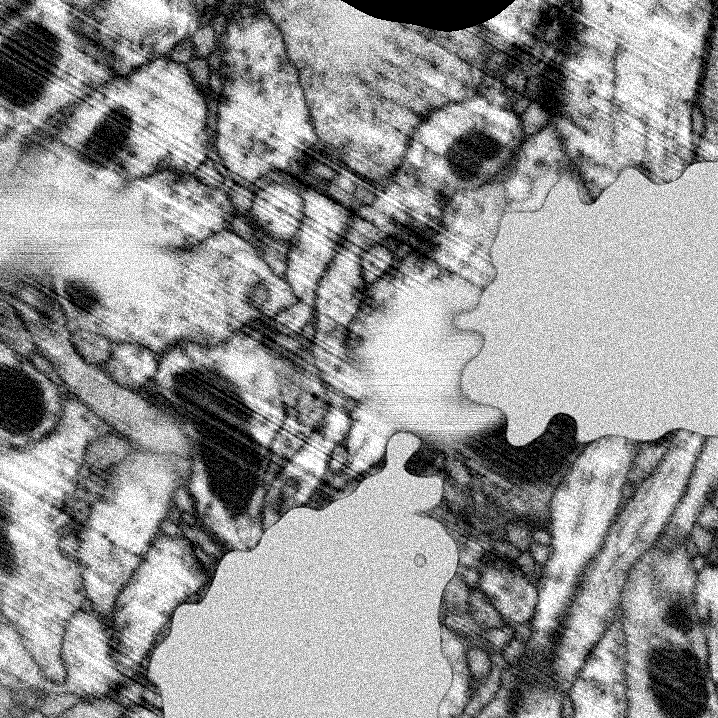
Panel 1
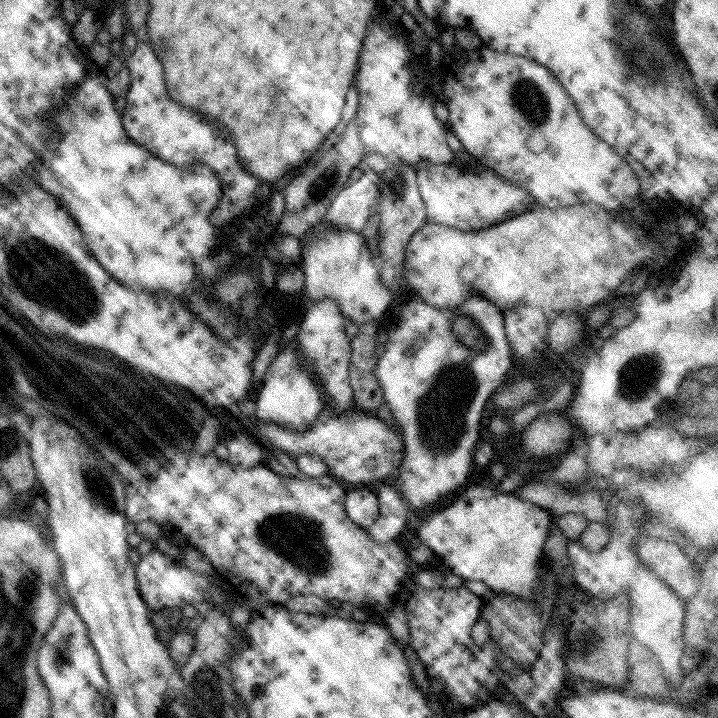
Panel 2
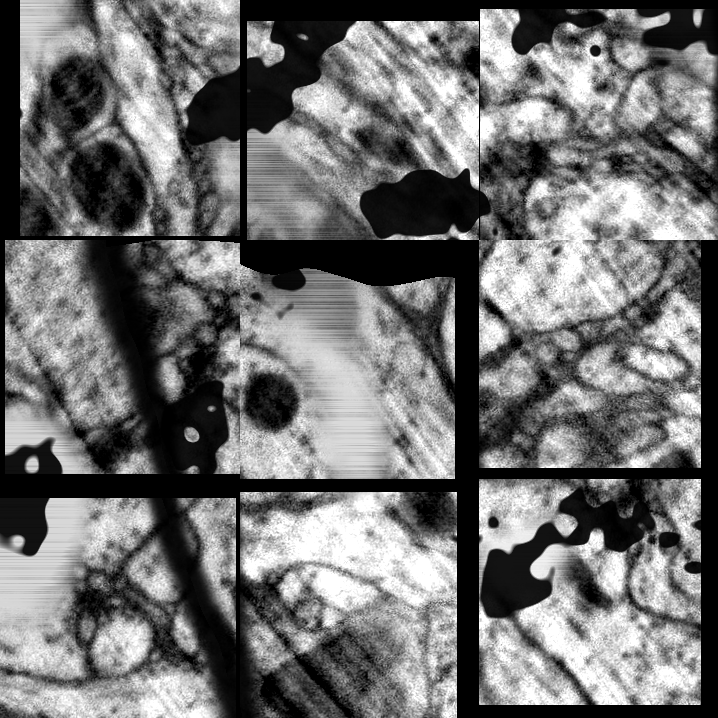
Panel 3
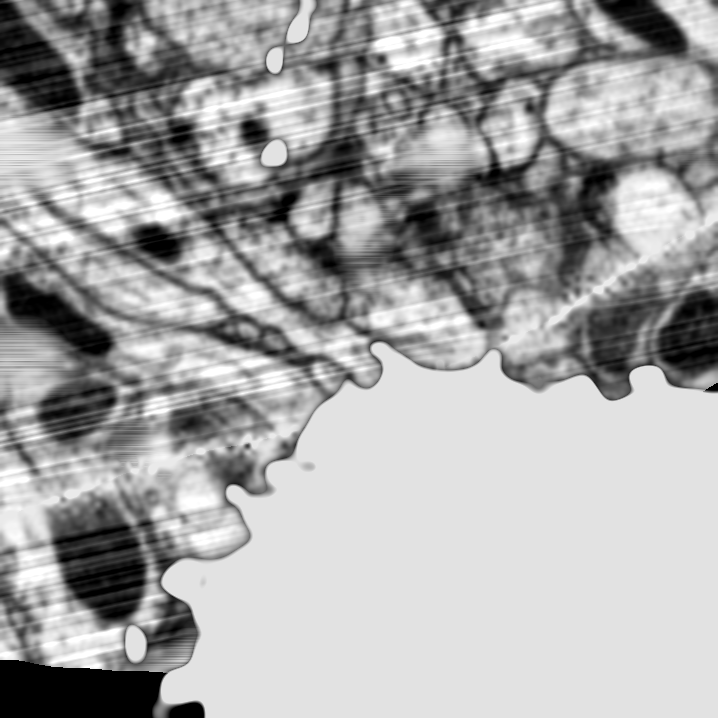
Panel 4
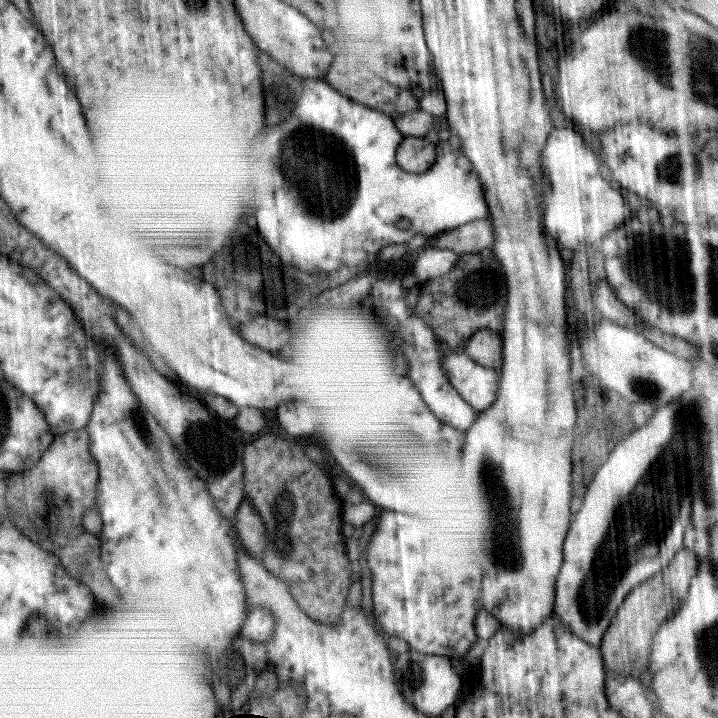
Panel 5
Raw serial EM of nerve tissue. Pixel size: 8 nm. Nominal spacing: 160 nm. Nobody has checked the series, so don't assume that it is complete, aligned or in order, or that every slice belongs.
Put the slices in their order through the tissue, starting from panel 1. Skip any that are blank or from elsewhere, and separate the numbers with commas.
1, 2, 3, 4, 5

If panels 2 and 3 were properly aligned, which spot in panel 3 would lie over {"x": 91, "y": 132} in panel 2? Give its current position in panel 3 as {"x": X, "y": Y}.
{"x": 603, "y": 600}

